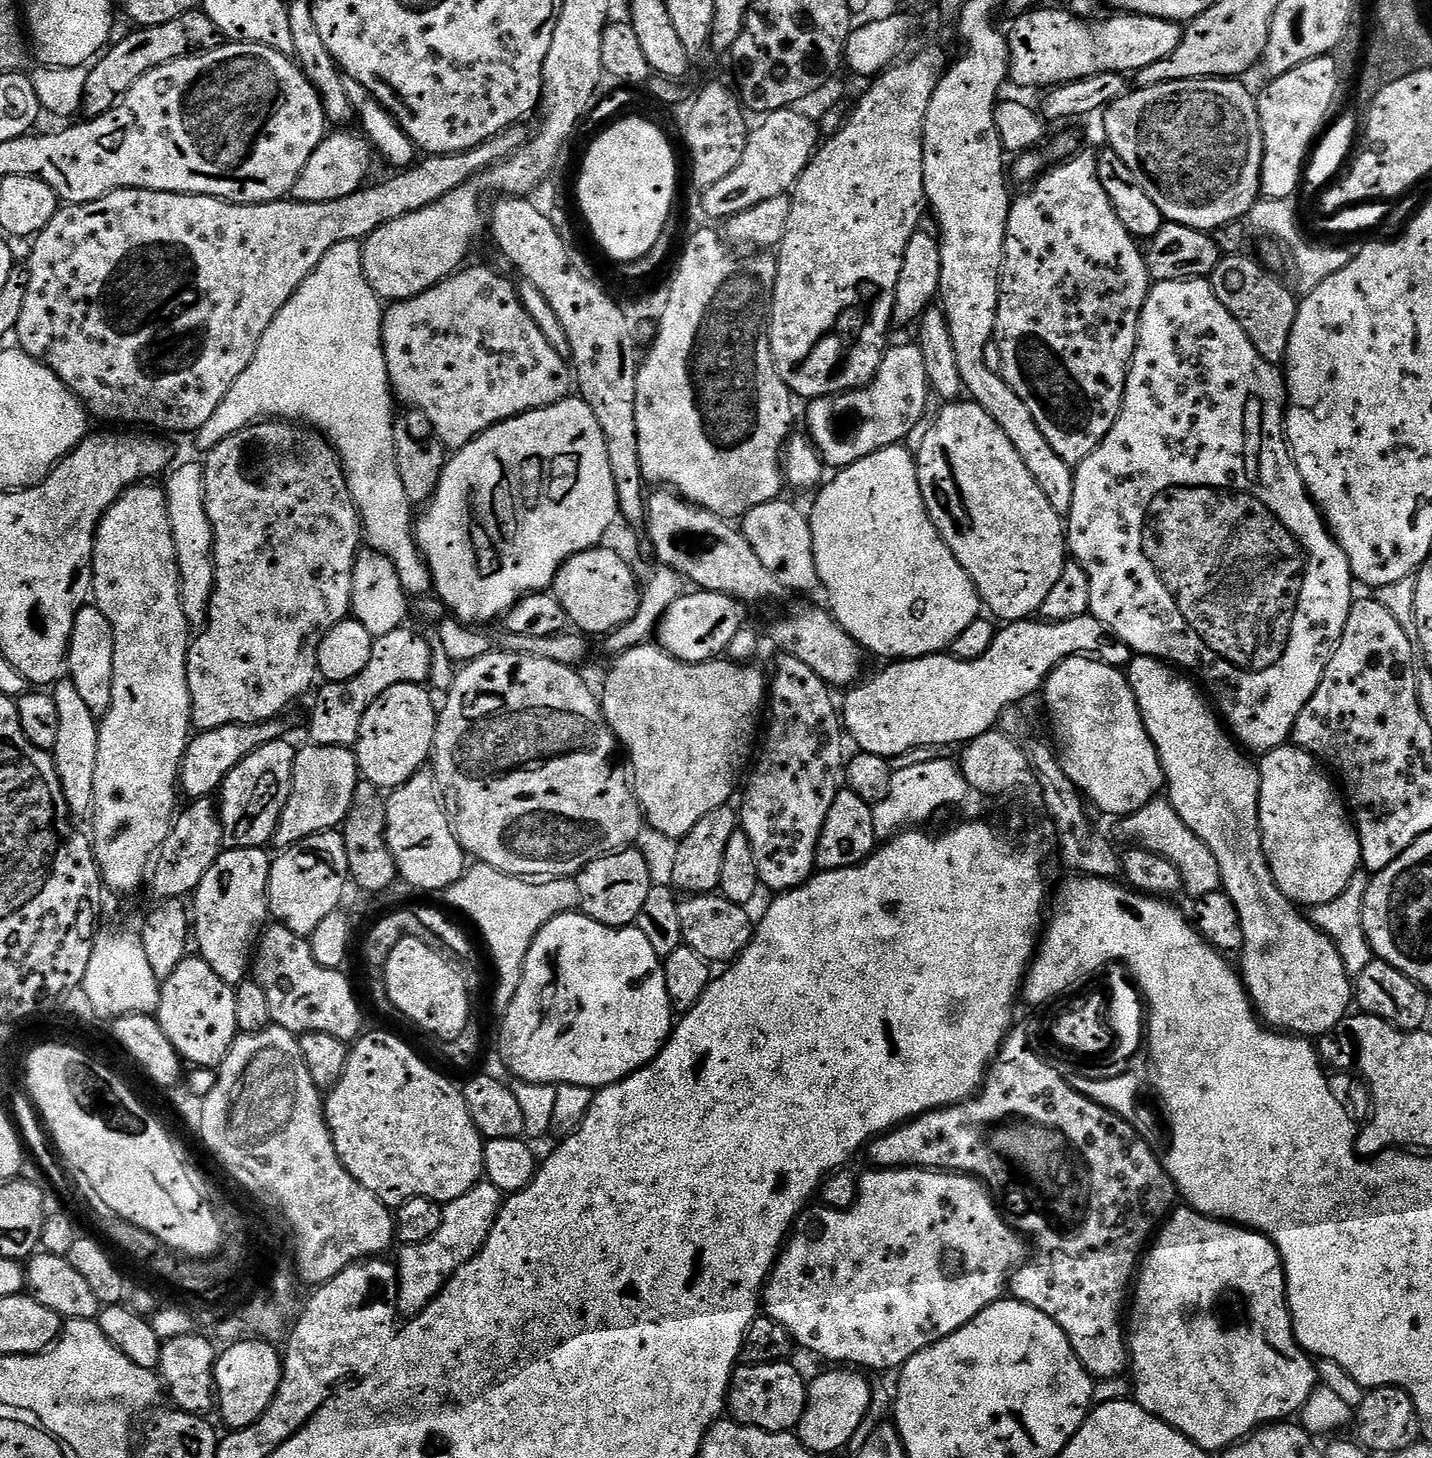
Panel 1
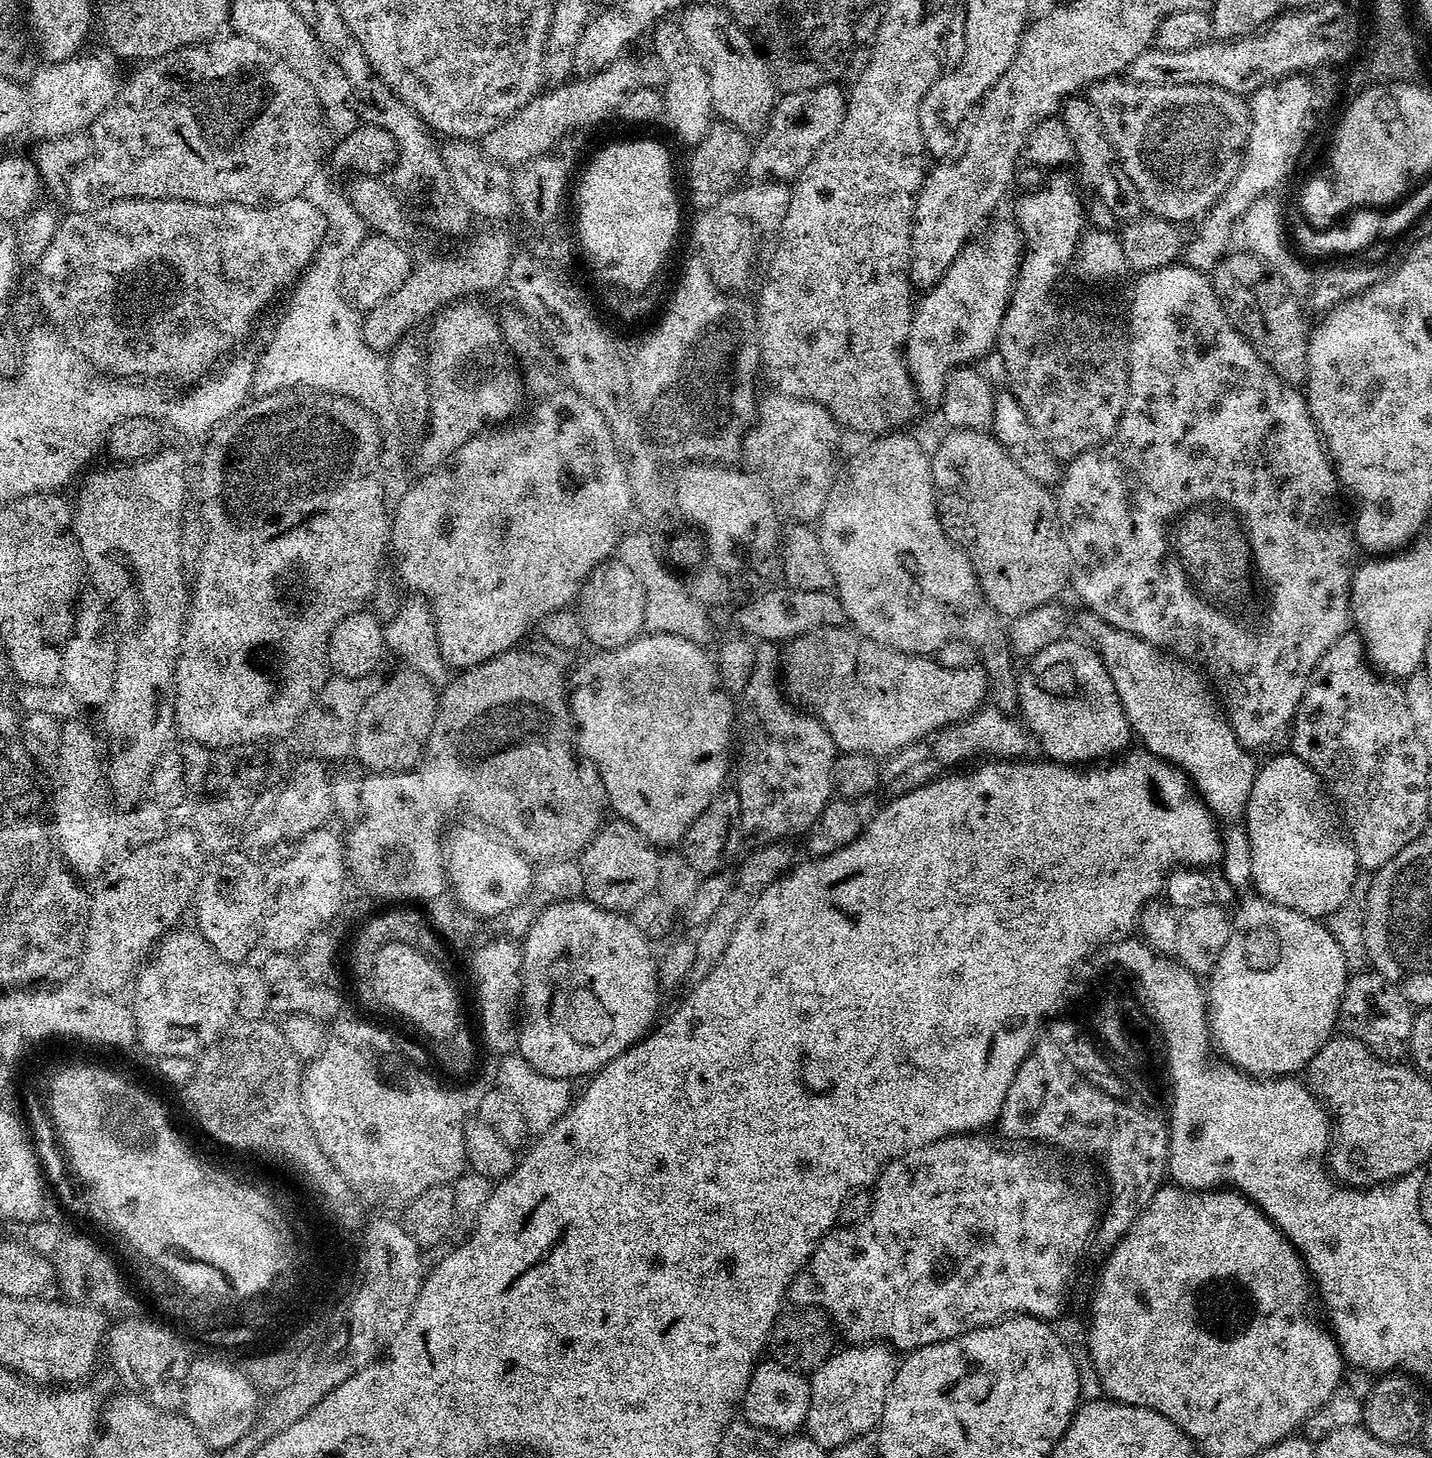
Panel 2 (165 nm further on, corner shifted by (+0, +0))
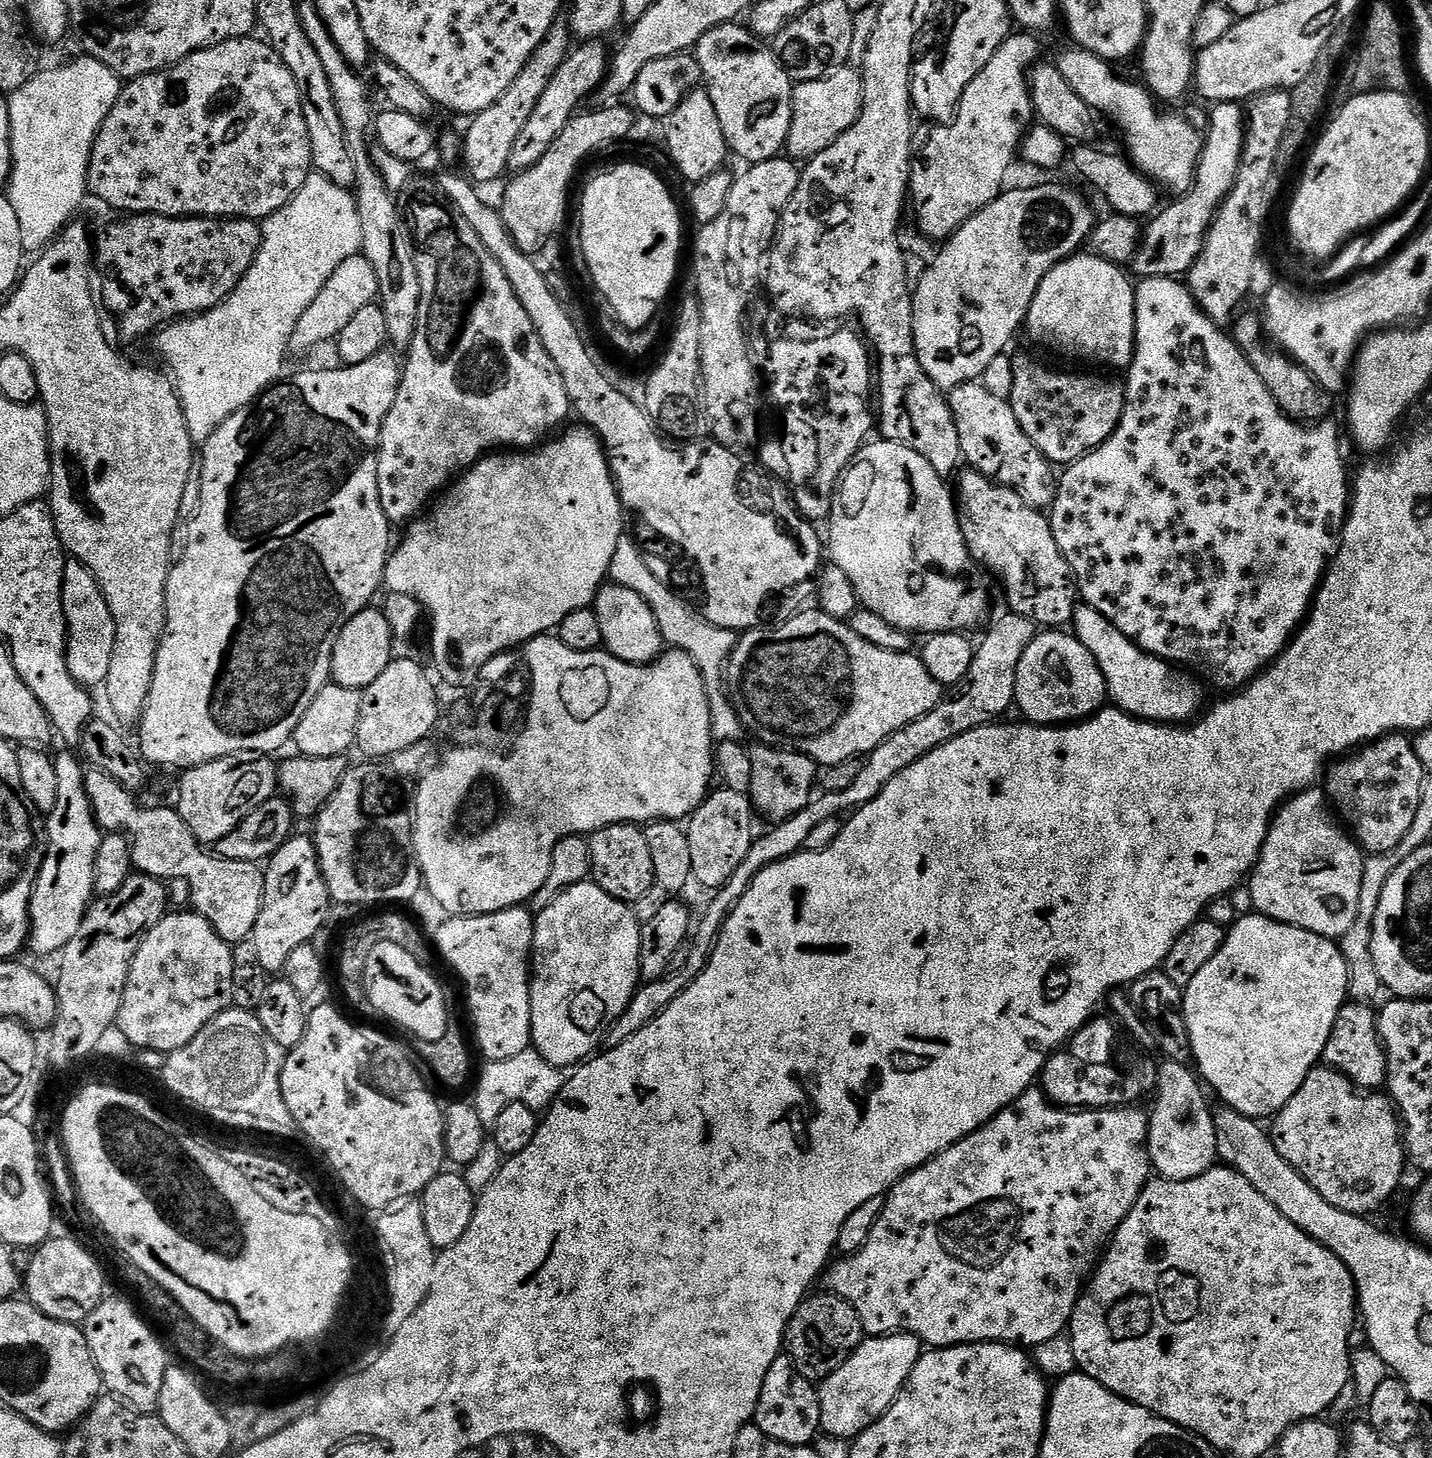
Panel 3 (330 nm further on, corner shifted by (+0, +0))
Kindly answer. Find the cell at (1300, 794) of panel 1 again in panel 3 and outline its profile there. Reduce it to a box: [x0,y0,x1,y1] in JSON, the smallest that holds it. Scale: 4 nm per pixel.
[1250,786,1365,938]

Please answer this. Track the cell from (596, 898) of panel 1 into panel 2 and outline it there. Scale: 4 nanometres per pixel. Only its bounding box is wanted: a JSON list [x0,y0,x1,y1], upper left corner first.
[579,818,661,914]

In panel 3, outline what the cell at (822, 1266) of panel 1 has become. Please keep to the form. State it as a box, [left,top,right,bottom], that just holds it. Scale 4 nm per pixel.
[826,1087,1154,1349]

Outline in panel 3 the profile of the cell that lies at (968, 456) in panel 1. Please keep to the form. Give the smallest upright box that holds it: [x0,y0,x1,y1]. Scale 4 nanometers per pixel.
[958,470,1078,626]

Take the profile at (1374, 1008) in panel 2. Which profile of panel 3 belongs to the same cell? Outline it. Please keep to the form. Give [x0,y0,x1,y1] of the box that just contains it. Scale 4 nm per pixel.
[1322,1002,1390,1090]

